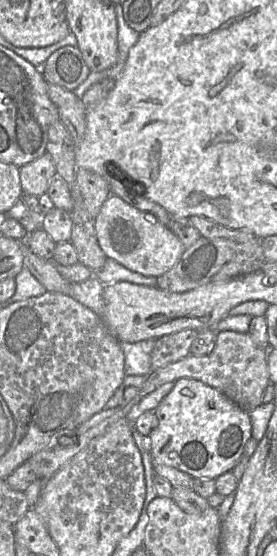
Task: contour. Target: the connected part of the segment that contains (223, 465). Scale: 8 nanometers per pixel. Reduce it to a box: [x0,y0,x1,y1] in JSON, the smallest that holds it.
[147,378,252,479]

